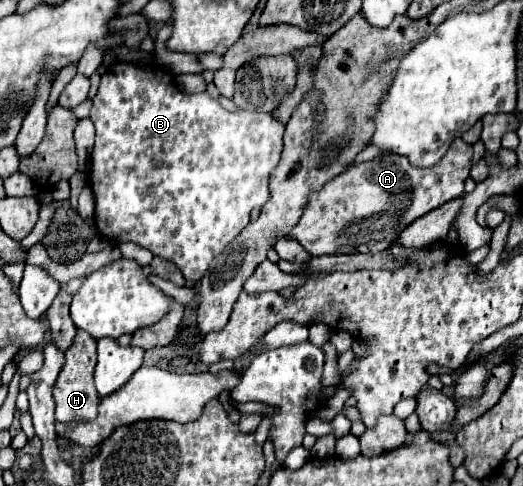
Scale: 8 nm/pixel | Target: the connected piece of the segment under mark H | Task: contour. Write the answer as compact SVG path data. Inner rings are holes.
M77 332L73 346L65 352L65 366L53 387L55 400L55 420L65 424L77 424L77 422L91 422L97 414L97 406L101 396L97 394L94 384L94 370L97 363L97 341L93 336L87 336L85 332Z

